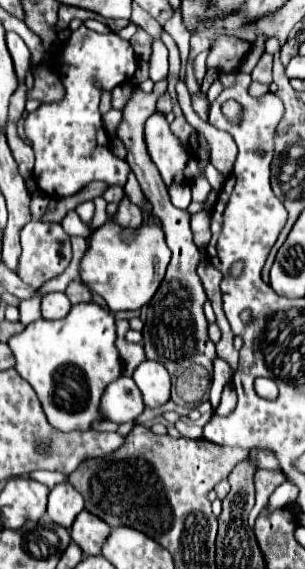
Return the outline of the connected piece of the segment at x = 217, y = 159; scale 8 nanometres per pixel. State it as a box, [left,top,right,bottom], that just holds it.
[176,82,236,176]

